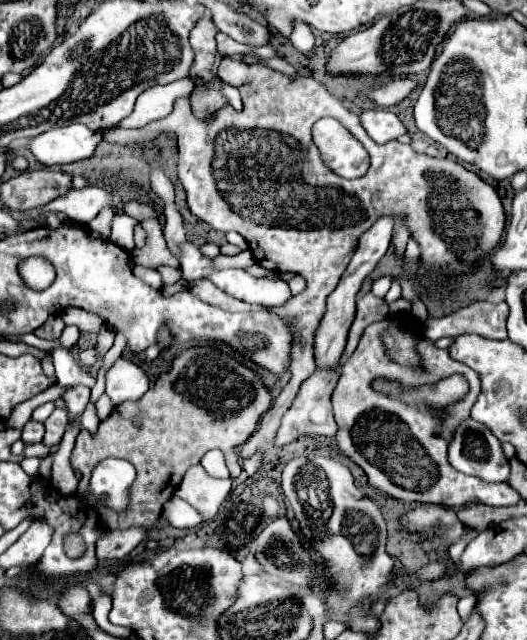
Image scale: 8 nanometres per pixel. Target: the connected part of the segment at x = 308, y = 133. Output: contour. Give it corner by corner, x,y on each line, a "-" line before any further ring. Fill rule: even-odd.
202,18
190,32
190,46
194,50
194,64
188,78
194,82
194,86
206,86
217,76
231,86
236,86
242,96
242,110
234,110
232,106
220,108
214,116
208,120
200,120
194,116
190,108
190,96
182,96
176,100
174,110
170,116
150,122
148,126
140,130
120,130
110,128
104,132
104,138
114,144
138,144
138,142
152,142
160,132
174,132
178,136
178,150
180,150
180,164
178,164
178,176
180,182
188,194
188,208
194,212
200,220
210,224
212,228
220,232
238,232
248,240
250,252
254,254
256,262
262,264
266,270
272,272
296,272
304,276
306,290
288,300
281,307
264,307
240,301
216,288
210,280
198,280
192,282
192,292
202,296
204,302
222,306
228,312
251,312
256,310
270,310
275,314
282,314
294,320
294,348
292,348
292,378
280,392
280,396
272,402
272,408
262,416
258,430
244,442
240,448
240,458
248,458
256,454
258,450
264,452
276,438
276,432
280,428
280,420
284,412
290,408
292,400
296,398
296,392
300,384
316,370
314,360
314,336
316,328
326,312
326,298
336,288
340,276
344,274
358,238
382,216
392,218
404,218
410,234
420,244
420,258
426,264
420,272
420,280
430,278
430,268
450,268
450,270
468,270
472,264
478,262
478,258
484,252
492,252
494,246
500,242
502,230
504,230
504,208
496,194
496,190
486,184
482,178
478,178
474,172
466,170
462,164
446,160
446,158
430,158
426,154
418,154
410,148
410,144
400,144
398,140
390,140
386,144
376,144
366,130
362,128
356,114
352,114
338,98
332,98
332,94
314,78
308,76
294,76
282,74
278,70
272,70
264,64
242,64
228,57
220,56
216,50
216,32
210,18
-
322,116
334,116
342,122
342,126
356,136
356,140
368,150
370,154
370,168
364,176
358,180
346,180
338,174
334,174
324,162
322,156
312,140
312,124
320,120

